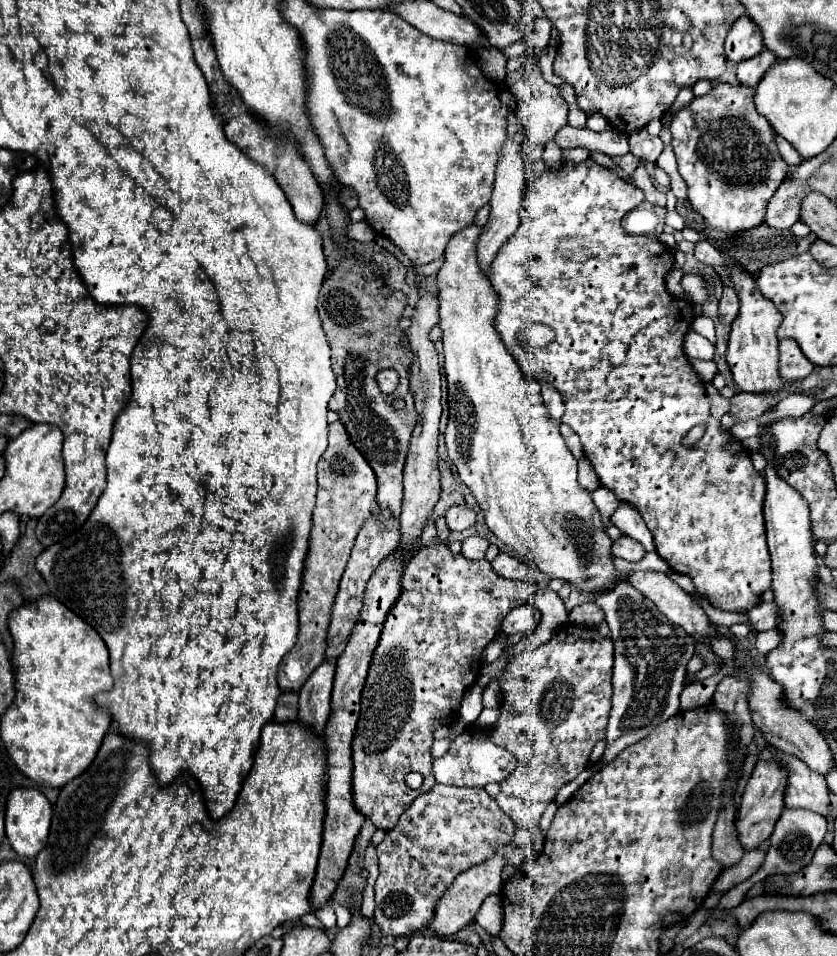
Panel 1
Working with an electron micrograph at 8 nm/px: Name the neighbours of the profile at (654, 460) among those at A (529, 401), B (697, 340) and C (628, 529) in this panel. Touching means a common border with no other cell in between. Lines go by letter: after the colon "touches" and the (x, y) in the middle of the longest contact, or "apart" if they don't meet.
A: touches (502, 338)
B: touches (682, 342)
C: touches (644, 522)

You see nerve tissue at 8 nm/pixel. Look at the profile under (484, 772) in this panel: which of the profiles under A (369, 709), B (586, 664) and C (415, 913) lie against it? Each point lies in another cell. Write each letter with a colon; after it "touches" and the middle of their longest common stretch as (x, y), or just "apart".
A: touches (432, 771)
B: touches (508, 751)
C: touches (459, 786)

